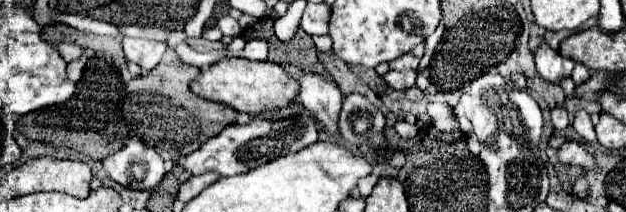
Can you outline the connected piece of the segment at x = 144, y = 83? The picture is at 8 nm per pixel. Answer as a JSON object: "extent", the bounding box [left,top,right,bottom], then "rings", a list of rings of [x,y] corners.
{"extent":[122,50,236,162],"rings":[[[168,50],[164,60],[150,74],[134,78],[126,86],[122,112],[130,132],[148,146],[154,146],[166,162],[174,162],[180,156],[198,150],[202,142],[220,134],[224,126],[236,124],[236,112],[230,106],[204,100],[190,90],[188,84],[198,76],[198,72],[196,66],[184,64],[174,50]]]}

